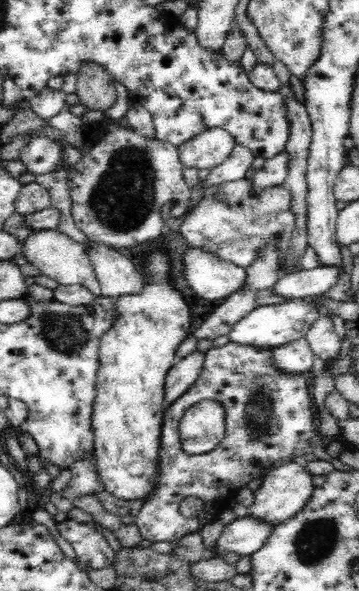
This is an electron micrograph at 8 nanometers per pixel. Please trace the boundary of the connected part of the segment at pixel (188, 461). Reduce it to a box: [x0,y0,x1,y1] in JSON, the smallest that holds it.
[135,343,320,543]

